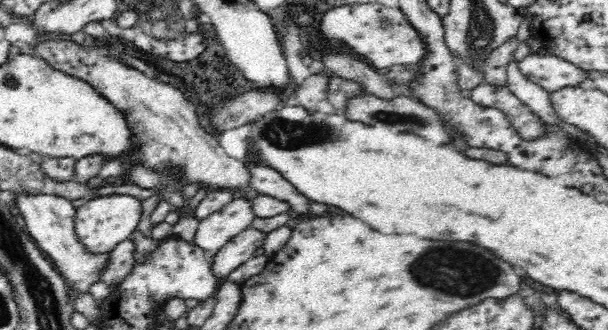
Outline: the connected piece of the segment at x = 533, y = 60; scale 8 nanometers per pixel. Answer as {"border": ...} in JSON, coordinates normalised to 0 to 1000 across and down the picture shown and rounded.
{"border":[[[870,164],[850,188],[859,224],[898,273],[918,279],[928,267],[972,258],[970,224],[947,194],[914,167]]]}

